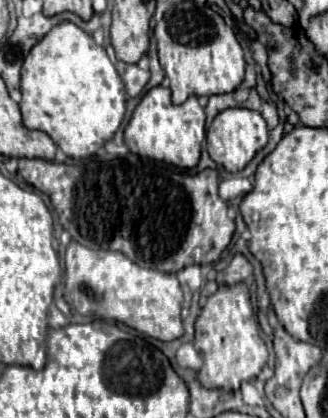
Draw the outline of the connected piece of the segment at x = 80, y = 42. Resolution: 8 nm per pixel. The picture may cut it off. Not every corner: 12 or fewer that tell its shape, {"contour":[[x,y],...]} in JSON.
{"contour":[[65,20],[21,68],[23,124],[93,156],[127,100],[103,44]]}

